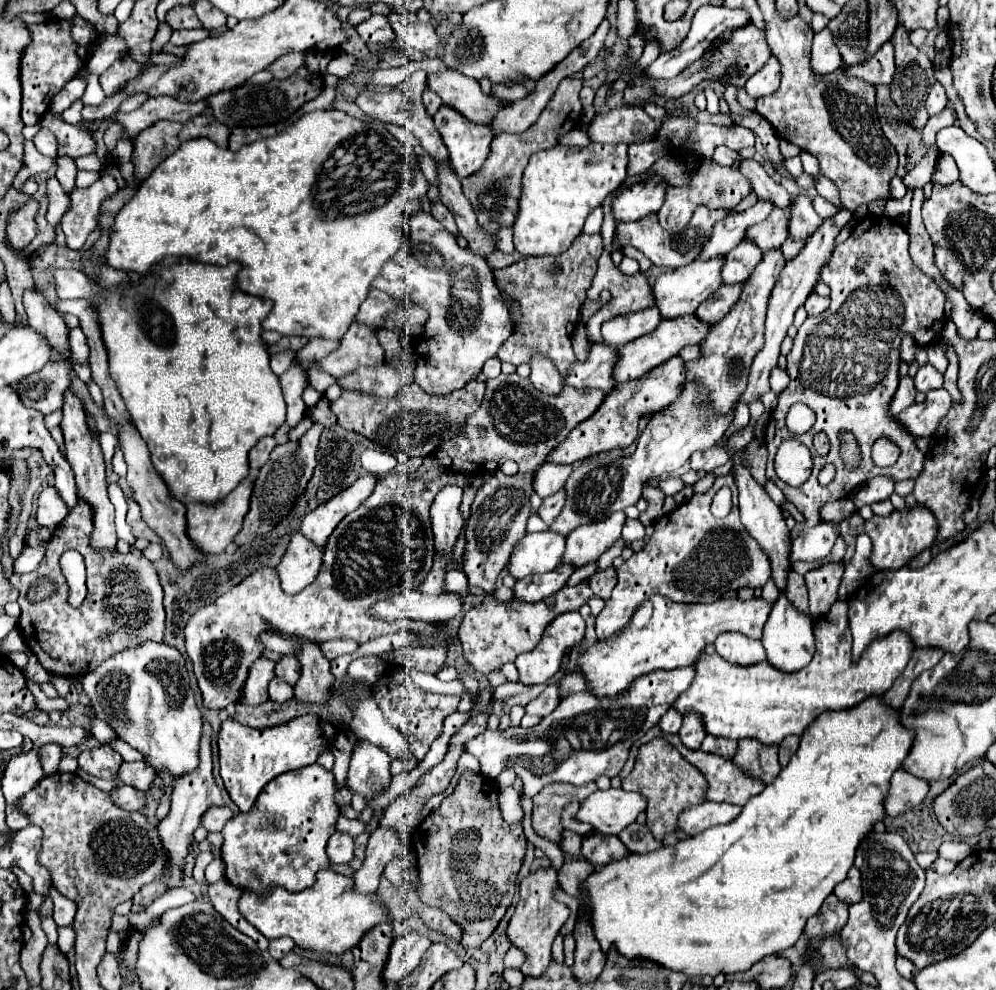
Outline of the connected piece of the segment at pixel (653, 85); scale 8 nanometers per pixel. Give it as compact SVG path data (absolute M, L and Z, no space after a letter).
M746 25L738 31L732 33L732 37L722 37L718 39L720 45L716 45L712 49L712 57L702 55L698 61L694 61L692 65L688 65L678 77L668 79L668 81L650 81L646 77L636 77L628 83L626 91L624 91L624 101L628 105L638 105L648 101L652 95L660 95L660 97L668 97L668 99L678 99L686 93L690 93L694 87L698 87L702 81L720 81L722 85L736 85L738 89L772 57L768 43L762 35L762 31L758 31L754 25Z

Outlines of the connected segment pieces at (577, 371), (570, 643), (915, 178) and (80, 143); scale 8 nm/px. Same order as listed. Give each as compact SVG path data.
M590 345L586 361L574 361L572 369L568 369L564 383L576 389L614 389L612 369L614 369L616 353L608 345Z
M570 611L570 613L564 613L564 615L558 615L544 631L542 635L542 641L528 653L522 653L516 657L516 669L518 669L518 675L520 675L520 681L522 685L540 685L540 683L546 683L550 681L558 669L560 669L560 661L562 661L562 655L566 651L566 647L574 647L578 645L580 641L584 639L584 619L580 617L578 611Z
M930 147L930 149L924 153L924 157L920 159L920 163L918 163L912 171L908 171L908 173L904 175L904 179L902 179L904 185L906 185L906 187L912 187L912 189L918 189L918 187L924 187L926 183L930 183L938 155L940 155L940 151L936 151L936 147Z
M46 113L40 121L40 127L54 131L58 139L58 155L68 155L70 159L90 155L96 151L96 141L82 125L68 125L52 113Z

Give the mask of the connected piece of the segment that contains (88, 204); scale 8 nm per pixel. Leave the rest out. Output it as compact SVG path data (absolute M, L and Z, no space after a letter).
M102 175L100 181L92 183L86 189L76 189L72 199L72 209L62 219L62 231L66 235L66 245L70 249L82 249L88 235L96 227L96 217L100 211L102 199L108 195L114 195L118 191L118 185L114 177Z

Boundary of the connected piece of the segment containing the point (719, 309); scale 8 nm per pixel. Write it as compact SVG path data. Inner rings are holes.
M722 285L720 289L716 289L716 293L712 293L712 297L708 297L708 301L698 305L694 315L708 325L718 323L730 311L732 303L736 303L740 293L742 293L742 285Z

